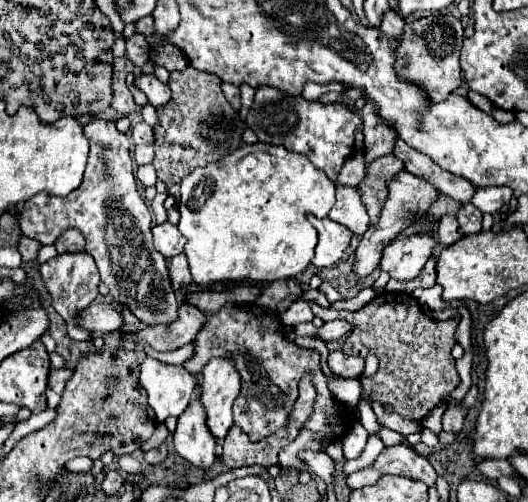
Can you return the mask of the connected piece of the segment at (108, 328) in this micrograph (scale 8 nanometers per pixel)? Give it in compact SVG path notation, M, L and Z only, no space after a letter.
M93 303L89 305L89 309L85 309L85 313L81 313L81 327L99 335L113 333L123 323L125 323L123 315L115 307L105 303Z

